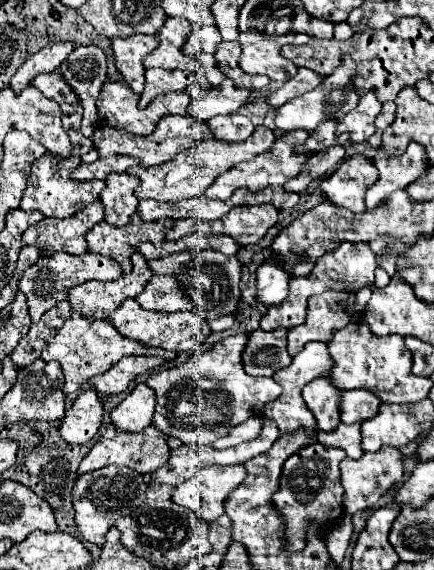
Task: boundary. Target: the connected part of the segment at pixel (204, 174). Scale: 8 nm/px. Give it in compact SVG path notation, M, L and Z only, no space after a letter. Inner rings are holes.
M255 127L255 131L253 131L253 135L247 139L247 141L243 141L243 143L225 143L225 141L217 141L217 139L209 139L209 141L203 141L203 143L199 143L197 147L193 147L193 149L187 149L187 151L181 151L179 155L175 155L175 159L171 159L171 161L167 161L167 163L163 163L163 165L157 165L157 167L147 167L147 169L143 169L143 167L133 167L131 171L127 171L127 173L131 173L131 175L137 175L139 179L141 179L141 185L135 189L135 195L139 197L139 199L157 199L157 201L179 201L179 199L191 199L191 197L197 197L197 195L203 195L205 193L205 189L223 173L223 171L229 171L231 167L235 167L237 163L241 163L241 161L245 161L245 159L251 159L251 157L255 157L255 155L259 155L259 153L263 153L263 151L267 151L267 149L271 149L271 145L273 145L273 141L275 141L275 135L273 135L273 131L271 129L267 129L267 127Z

